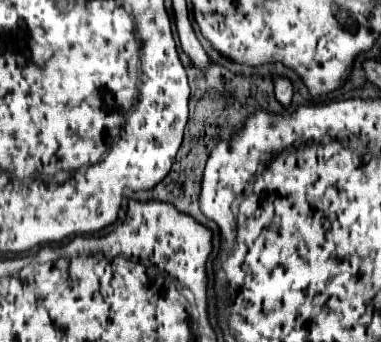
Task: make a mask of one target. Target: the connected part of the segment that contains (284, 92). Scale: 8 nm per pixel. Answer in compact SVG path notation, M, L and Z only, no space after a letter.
M278 76L276 78L276 84L274 84L274 92L276 92L276 98L280 104L288 106L292 102L292 82L286 78L286 76Z

